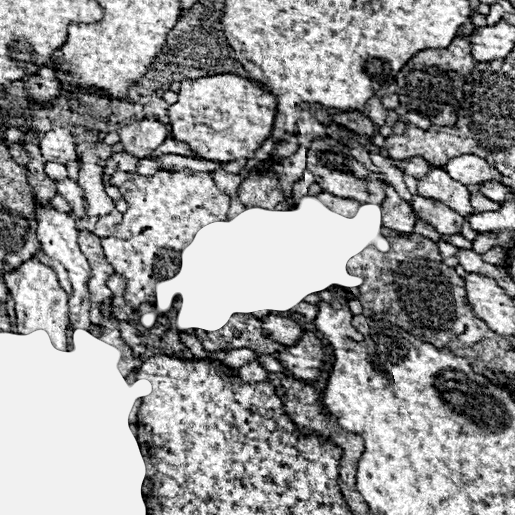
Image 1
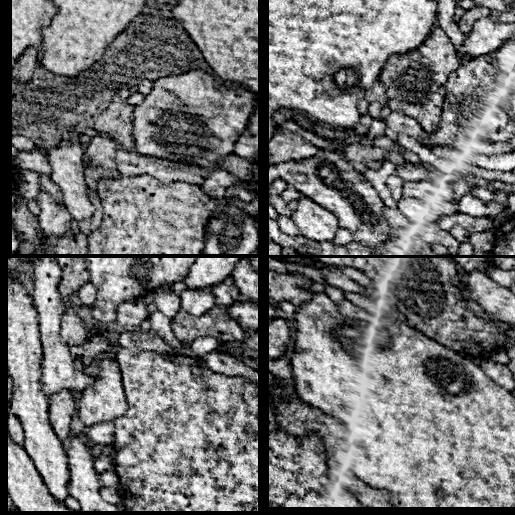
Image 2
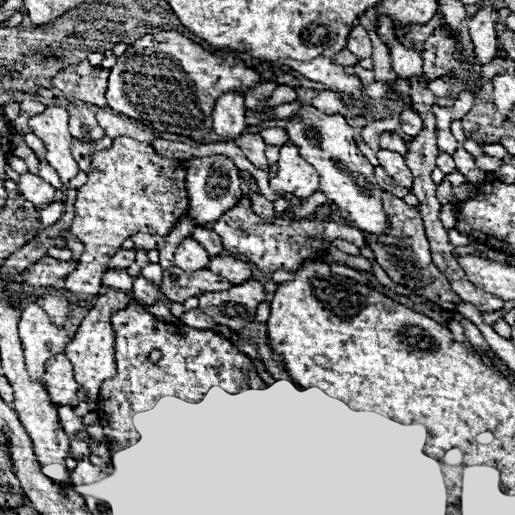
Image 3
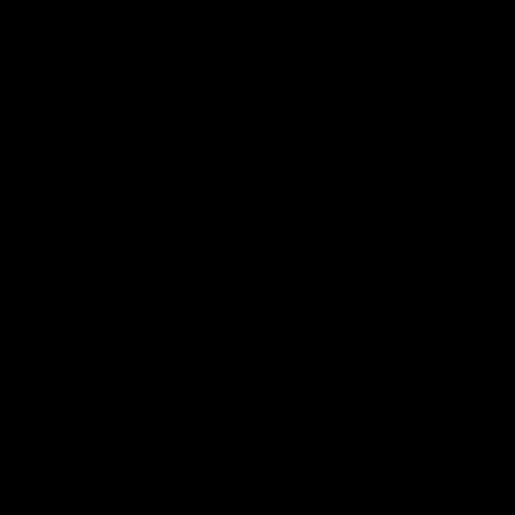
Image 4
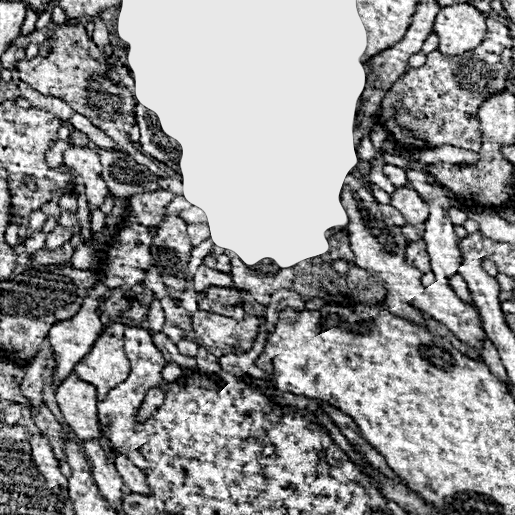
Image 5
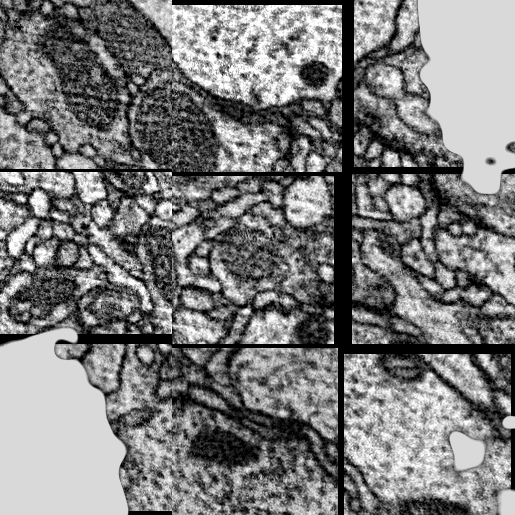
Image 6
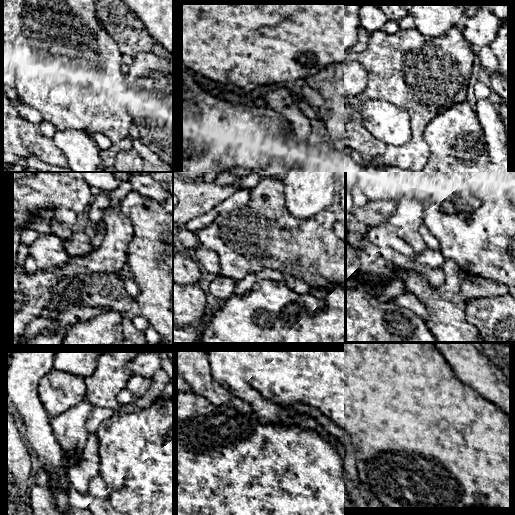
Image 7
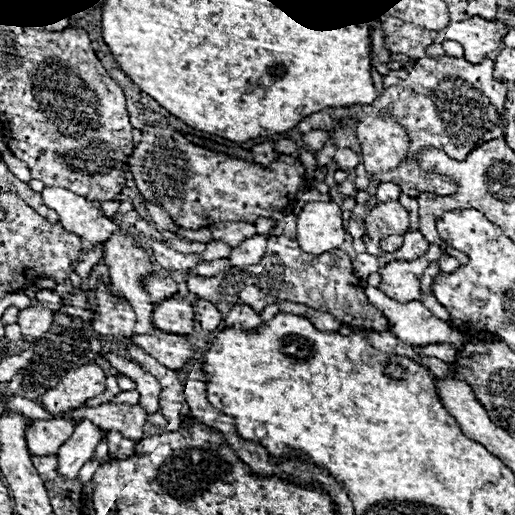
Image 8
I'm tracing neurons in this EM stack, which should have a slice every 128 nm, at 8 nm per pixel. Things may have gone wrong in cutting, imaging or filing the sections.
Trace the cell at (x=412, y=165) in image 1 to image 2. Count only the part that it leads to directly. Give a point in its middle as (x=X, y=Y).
(x=407, y=173)

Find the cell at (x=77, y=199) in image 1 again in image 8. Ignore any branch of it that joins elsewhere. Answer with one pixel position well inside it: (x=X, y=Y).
(x=35, y=321)

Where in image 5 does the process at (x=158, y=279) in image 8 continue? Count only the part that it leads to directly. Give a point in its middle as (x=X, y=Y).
(x=220, y=263)

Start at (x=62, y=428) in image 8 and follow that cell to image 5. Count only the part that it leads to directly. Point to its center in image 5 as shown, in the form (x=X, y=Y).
(x=78, y=402)

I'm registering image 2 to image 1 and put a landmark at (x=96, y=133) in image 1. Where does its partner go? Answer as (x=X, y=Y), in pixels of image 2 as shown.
(x=67, y=135)

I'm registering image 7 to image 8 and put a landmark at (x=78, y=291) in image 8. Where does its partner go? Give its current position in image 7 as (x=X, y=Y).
(x=96, y=235)

